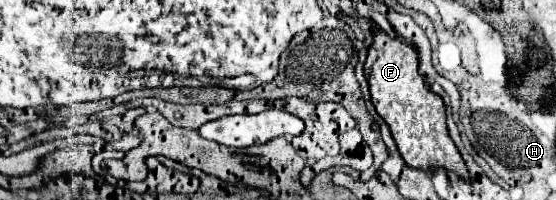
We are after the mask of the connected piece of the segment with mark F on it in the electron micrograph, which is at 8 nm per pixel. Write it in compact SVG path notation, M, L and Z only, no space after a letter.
M375 28L375 44L369 48L367 62L365 62L365 74L371 86L371 100L377 110L377 114L387 122L391 136L397 144L397 150L401 152L403 160L417 168L417 170L433 170L433 168L445 168L455 172L461 180L469 182L469 170L453 144L447 124L445 124L445 104L441 96L433 94L425 80L421 78L417 66L417 52L411 44L403 42L401 38L391 38L383 30Z

